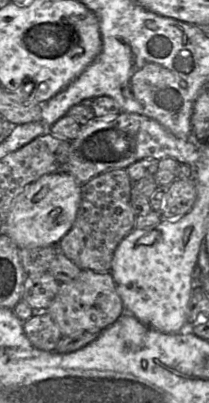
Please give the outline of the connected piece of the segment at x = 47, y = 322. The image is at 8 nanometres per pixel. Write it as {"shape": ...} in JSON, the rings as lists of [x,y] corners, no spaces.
{"shape":[[[35,311],[23,326],[30,343],[40,350],[54,351],[62,338],[57,323],[46,311]]]}

